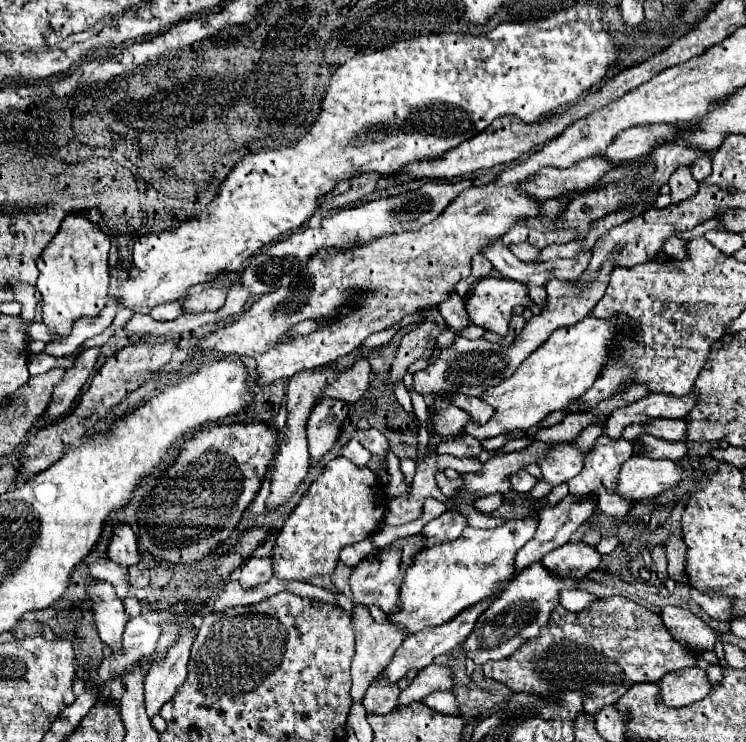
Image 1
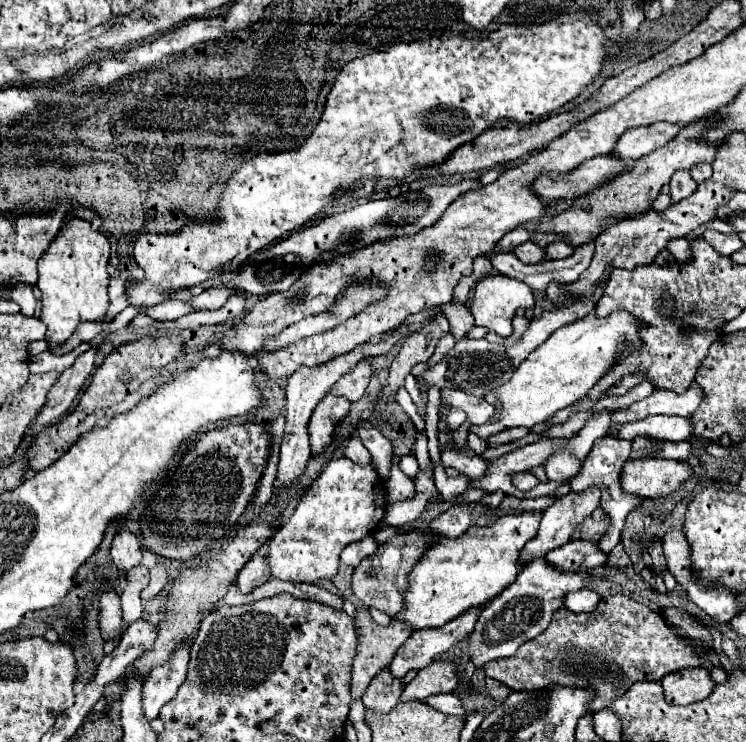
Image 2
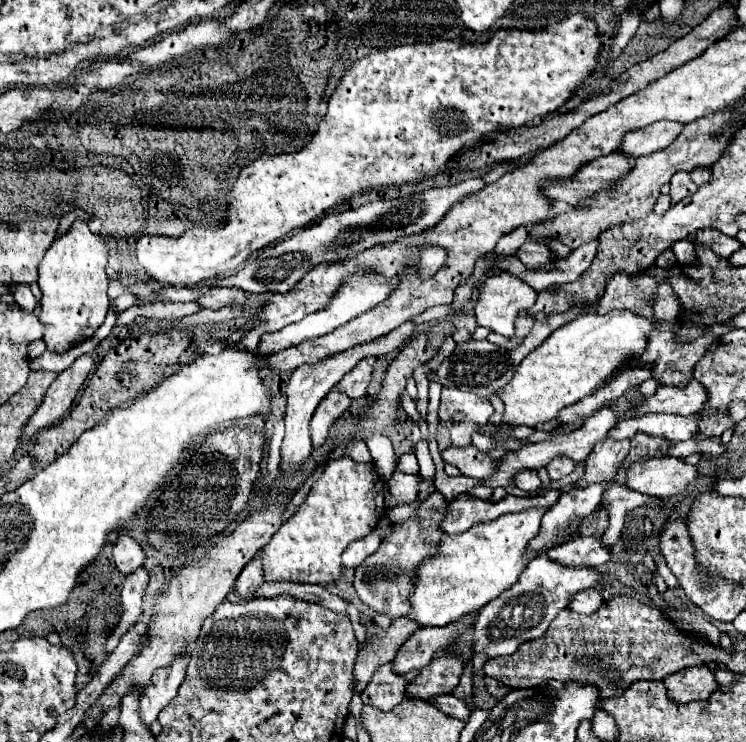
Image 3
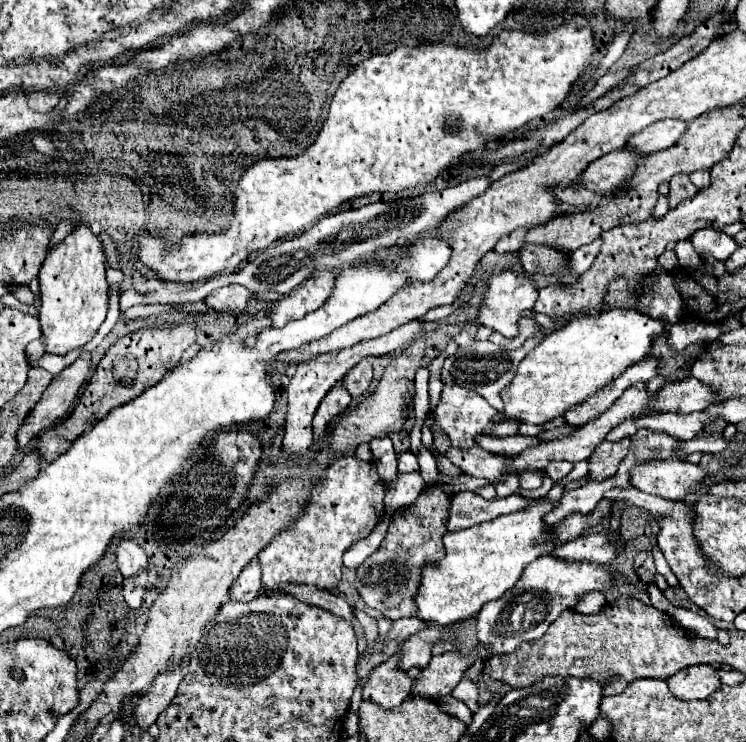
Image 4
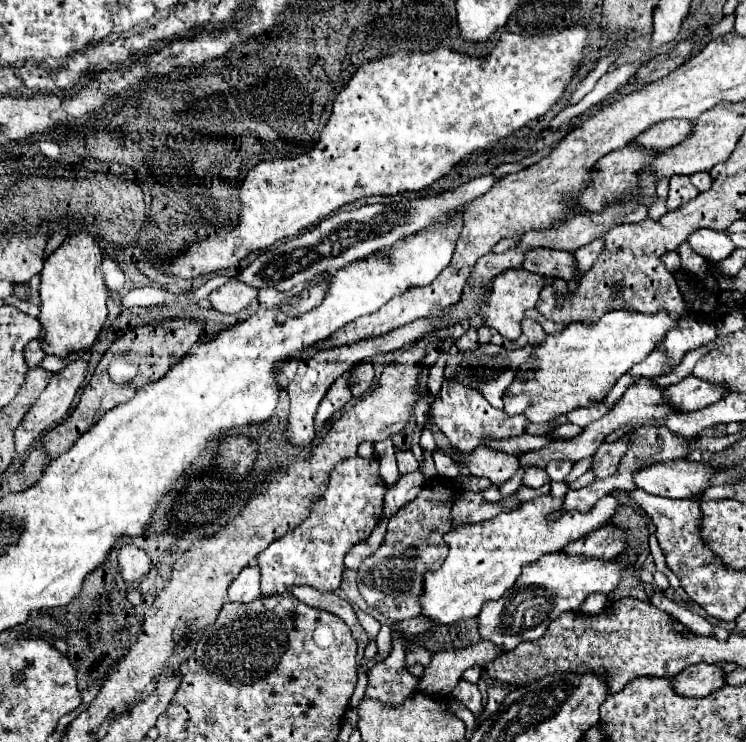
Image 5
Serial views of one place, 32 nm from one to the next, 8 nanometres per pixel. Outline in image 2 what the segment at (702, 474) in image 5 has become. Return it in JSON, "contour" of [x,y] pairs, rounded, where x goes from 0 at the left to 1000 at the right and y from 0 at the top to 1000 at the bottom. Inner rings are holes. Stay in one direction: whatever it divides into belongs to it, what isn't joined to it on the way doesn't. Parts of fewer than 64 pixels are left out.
{"contour":[[[855,617],[842,620],[834,633],[834,660],[863,671],[909,663],[930,642],[930,631],[912,620]]]}

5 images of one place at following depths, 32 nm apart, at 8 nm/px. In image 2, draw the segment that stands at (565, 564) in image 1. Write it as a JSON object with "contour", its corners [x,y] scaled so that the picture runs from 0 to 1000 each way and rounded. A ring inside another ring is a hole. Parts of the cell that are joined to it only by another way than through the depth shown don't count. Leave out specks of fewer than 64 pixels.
{"contour":[[[764,728],[761,733],[735,744],[732,755],[753,768],[794,768],[812,760],[815,747],[804,741],[802,730],[794,728]]]}

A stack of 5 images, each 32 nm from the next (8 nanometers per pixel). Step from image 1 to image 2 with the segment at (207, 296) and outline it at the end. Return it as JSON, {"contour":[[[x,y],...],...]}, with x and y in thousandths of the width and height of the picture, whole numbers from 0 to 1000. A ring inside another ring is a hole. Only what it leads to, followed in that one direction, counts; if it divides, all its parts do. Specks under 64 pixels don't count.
{"contour":[[[292,385],[292,388],[276,388],[273,394],[268,394],[265,399],[257,402],[257,412],[263,418],[292,418],[303,410],[303,404],[314,396],[311,388],[303,385]]]}

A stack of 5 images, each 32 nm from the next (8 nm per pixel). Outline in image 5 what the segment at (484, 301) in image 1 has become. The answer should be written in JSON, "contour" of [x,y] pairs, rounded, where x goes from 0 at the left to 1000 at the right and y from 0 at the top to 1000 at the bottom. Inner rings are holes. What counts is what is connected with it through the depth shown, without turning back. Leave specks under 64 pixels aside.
{"contour":[[[702,361],[697,364],[681,364],[681,367],[673,367],[670,372],[662,375],[662,391],[657,391],[657,418],[651,420],[651,437],[662,445],[668,445],[676,456],[681,458],[692,458],[697,456],[697,447],[700,447],[700,431],[705,429],[705,418],[716,418],[721,412],[721,404],[724,404],[724,394],[727,388],[732,385],[740,385],[745,391],[745,402],[748,402],[748,415],[751,410],[756,407],[759,396],[764,396],[764,385],[759,377],[729,377],[727,372],[721,369],[713,369]]]}

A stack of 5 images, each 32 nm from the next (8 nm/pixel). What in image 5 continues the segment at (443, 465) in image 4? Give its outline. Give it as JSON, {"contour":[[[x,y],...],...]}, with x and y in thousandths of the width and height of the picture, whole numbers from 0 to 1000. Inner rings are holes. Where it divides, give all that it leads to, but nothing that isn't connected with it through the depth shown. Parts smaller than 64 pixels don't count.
{"contour":[[[594,608],[580,612],[580,620],[588,642],[610,646],[615,642],[615,631],[611,624]]]}

